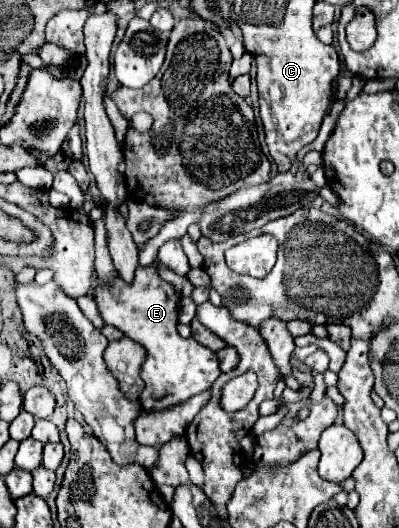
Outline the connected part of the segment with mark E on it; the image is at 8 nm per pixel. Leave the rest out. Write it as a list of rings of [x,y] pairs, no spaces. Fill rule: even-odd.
[[[166,242],[160,252],[158,260],[150,266],[138,266],[134,280],[126,284],[120,276],[116,276],[108,284],[98,284],[94,288],[94,300],[106,324],[116,326],[128,338],[142,344],[148,352],[146,362],[142,366],[142,380],[144,389],[140,395],[140,403],[145,410],[162,410],[188,400],[194,394],[200,394],[210,388],[210,384],[220,376],[218,358],[212,350],[206,350],[196,340],[184,340],[178,330],[178,296],[174,288],[164,282],[158,274],[158,264],[170,268],[172,272],[186,274],[190,270],[188,258],[182,252],[180,242]]]

